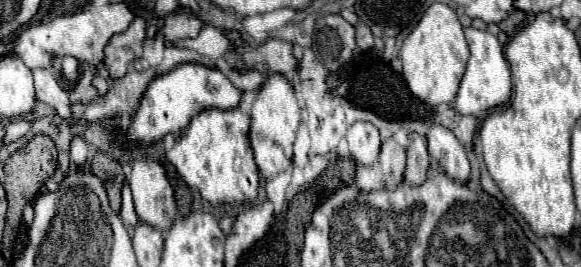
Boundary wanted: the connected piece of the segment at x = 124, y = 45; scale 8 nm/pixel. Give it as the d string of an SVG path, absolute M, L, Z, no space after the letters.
M135 17L133 23L123 33L115 33L105 45L103 65L111 79L119 79L127 73L129 63L141 57L143 45L149 39L147 21L143 17Z

